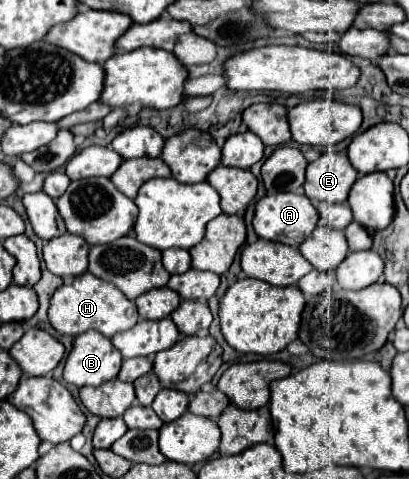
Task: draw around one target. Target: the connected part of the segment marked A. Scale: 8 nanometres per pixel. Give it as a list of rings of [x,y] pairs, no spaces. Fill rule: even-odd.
[[[278,192],[278,194],[268,194],[264,198],[260,198],[256,202],[256,212],[254,212],[254,232],[264,238],[264,240],[272,240],[272,242],[282,242],[288,246],[298,248],[300,242],[304,238],[308,238],[308,234],[312,234],[312,230],[318,224],[318,210],[312,206],[312,202],[302,196],[302,194],[294,194],[294,192]]]

